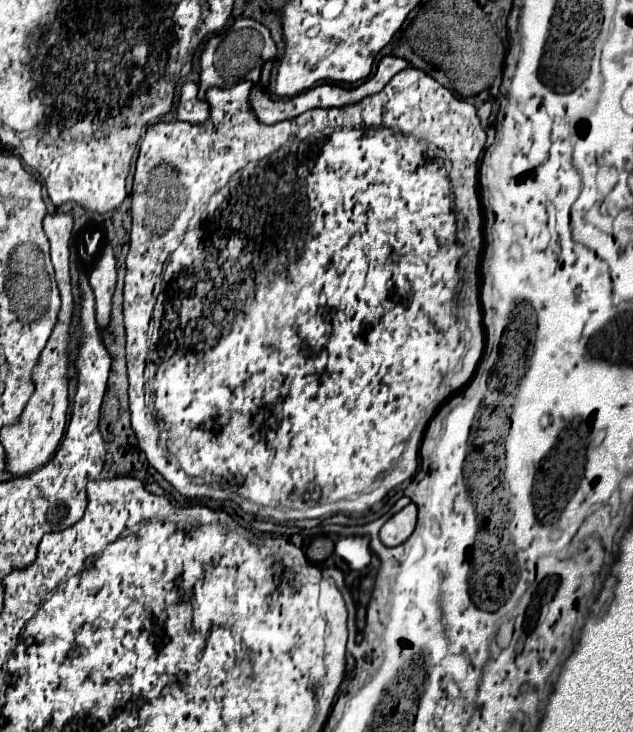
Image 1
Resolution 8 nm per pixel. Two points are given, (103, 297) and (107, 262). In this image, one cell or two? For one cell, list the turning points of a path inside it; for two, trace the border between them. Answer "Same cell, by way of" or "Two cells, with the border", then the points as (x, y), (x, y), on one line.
Same cell, by way of (104, 280)

